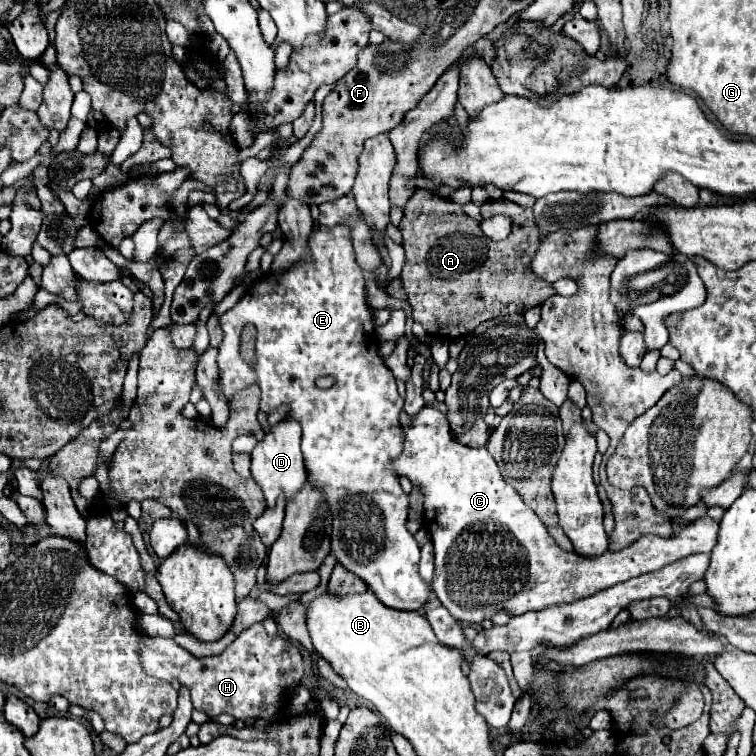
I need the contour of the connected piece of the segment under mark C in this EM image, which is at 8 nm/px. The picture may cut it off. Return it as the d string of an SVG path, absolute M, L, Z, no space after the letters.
M423 407L417 415L401 413L401 427L405 429L405 445L401 457L395 461L395 473L411 479L411 483L417 485L425 495L425 507L429 507L425 509L425 527L431 533L435 553L433 591L457 621L473 625L481 623L483 619L491 619L499 611L517 617L553 605L575 603L591 597L597 591L613 587L615 583L653 573L691 553L711 553L717 545L719 523L711 517L701 517L683 525L677 535L667 539L659 535L643 535L621 551L605 551L597 557L567 553L553 541L553 537L547 537L549 533L541 519L523 503L519 493L507 481L503 481L497 463L487 449L471 449L453 441L449 433L449 421L441 411Z

